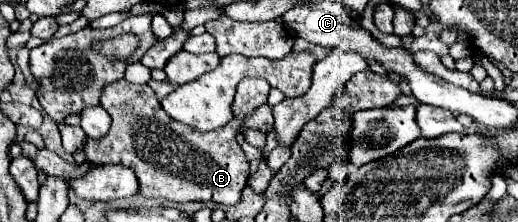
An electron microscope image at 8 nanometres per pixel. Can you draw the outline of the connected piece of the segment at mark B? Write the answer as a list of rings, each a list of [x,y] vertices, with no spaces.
[[[120,79],[116,83],[108,83],[104,91],[100,93],[100,105],[110,113],[112,127],[108,135],[102,139],[86,139],[86,161],[92,165],[124,165],[134,169],[138,183],[140,183],[140,195],[146,199],[168,199],[176,203],[188,203],[188,201],[202,201],[202,203],[218,203],[218,205],[236,205],[240,201],[240,193],[248,183],[250,177],[250,163],[242,151],[242,147],[236,141],[236,135],[242,131],[246,119],[266,103],[270,93],[270,85],[266,79],[244,79],[238,89],[232,103],[232,123],[226,123],[224,127],[208,133],[198,133],[192,127],[180,125],[172,121],[160,107],[154,91],[148,85],[134,85],[126,79]]]

